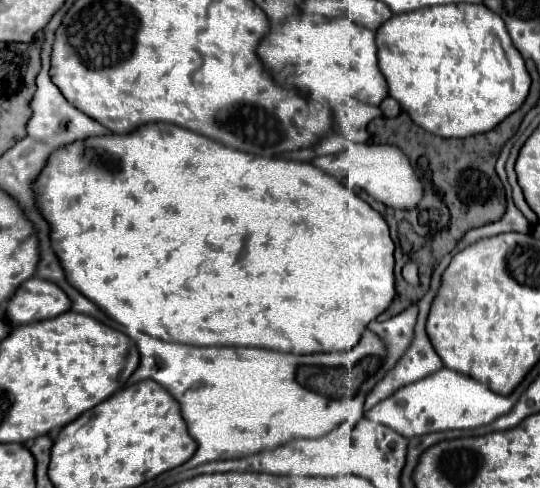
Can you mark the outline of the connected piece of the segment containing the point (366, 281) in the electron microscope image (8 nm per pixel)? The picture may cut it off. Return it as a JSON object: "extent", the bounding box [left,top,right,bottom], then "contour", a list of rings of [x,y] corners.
{"extent":[33,122,395,354],"contour":[[[149,122],[129,134],[103,134],[71,142],[71,146],[61,146],[61,150],[55,150],[49,162],[45,162],[43,172],[37,176],[37,182],[33,182],[33,190],[37,190],[37,210],[51,228],[51,244],[53,250],[57,250],[57,258],[61,258],[61,268],[69,284],[111,320],[153,338],[191,346],[273,348],[293,354],[349,350],[359,342],[367,324],[375,320],[395,296],[395,246],[387,222],[345,184],[309,162],[239,152],[187,128],[169,122]]]}

